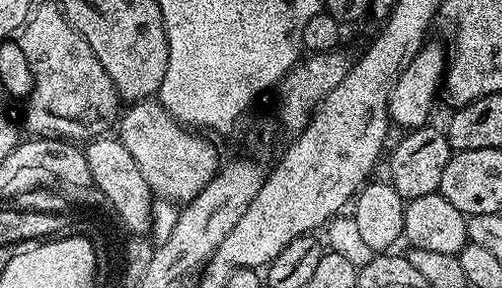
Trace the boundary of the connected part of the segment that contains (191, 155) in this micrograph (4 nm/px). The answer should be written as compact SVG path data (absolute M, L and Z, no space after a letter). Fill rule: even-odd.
M154 98L130 104L122 112L117 135L125 149L129 149L133 161L137 161L137 169L141 169L141 177L145 177L152 192L176 205L197 197L221 167L219 151L207 140L210 138L177 122Z

